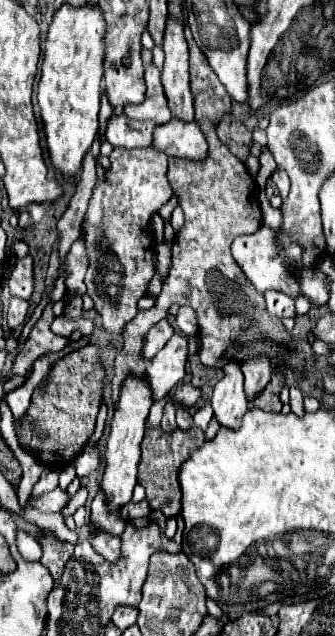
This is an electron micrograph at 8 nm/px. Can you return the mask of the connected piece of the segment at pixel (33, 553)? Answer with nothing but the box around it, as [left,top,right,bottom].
[16,530,42,562]

